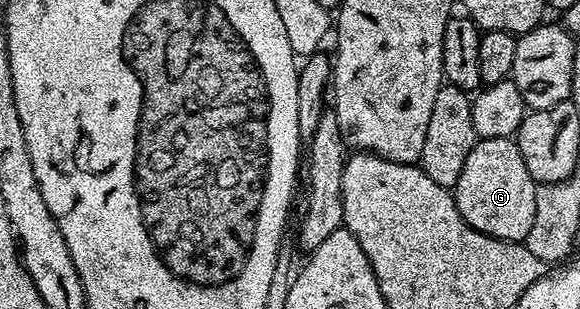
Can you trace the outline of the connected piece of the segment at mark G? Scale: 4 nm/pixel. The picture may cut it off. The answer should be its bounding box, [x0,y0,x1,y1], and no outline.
[453,139,536,242]

